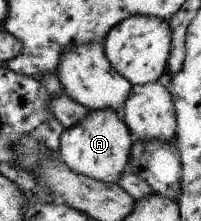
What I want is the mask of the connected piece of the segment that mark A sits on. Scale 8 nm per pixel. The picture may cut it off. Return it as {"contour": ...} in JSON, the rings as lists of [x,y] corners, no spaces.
{"contour":[[[88,110],[73,127],[65,128],[57,154],[70,170],[104,182],[118,183],[131,159],[131,134],[125,119],[119,118],[117,110]]]}

